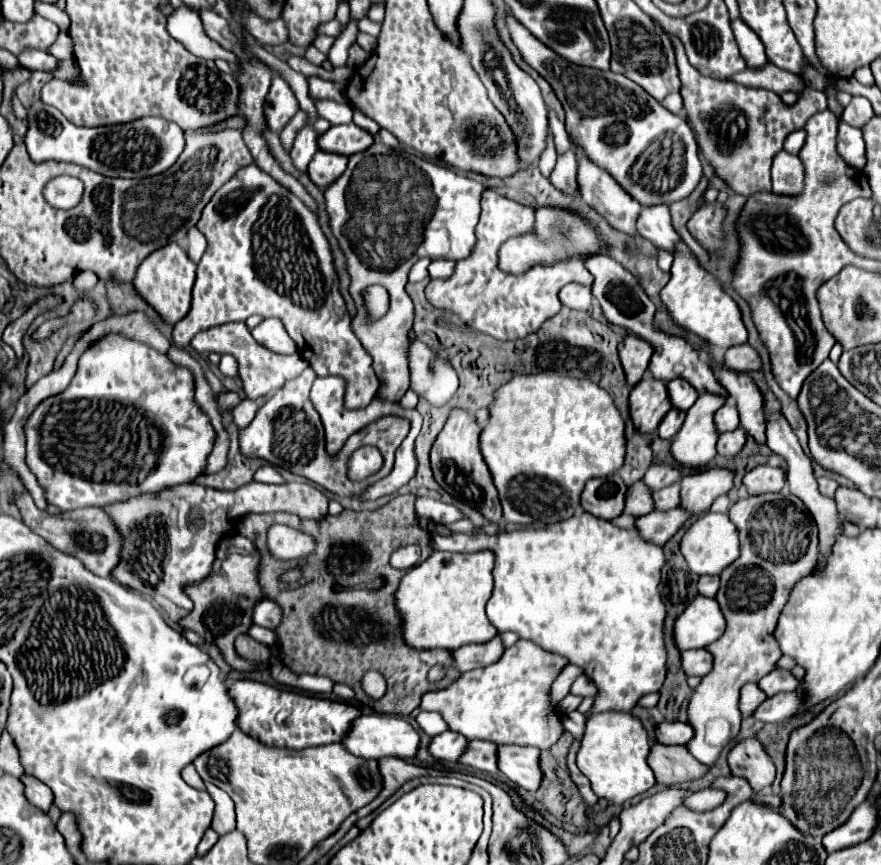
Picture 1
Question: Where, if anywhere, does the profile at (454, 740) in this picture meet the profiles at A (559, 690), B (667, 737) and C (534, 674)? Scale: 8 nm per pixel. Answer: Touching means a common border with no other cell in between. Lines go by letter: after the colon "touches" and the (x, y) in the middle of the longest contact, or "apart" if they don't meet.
A: apart
B: apart
C: touches (459, 733)

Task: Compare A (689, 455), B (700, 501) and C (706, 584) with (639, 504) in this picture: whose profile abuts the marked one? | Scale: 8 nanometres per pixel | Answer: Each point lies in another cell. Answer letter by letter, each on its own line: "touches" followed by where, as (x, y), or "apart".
A: apart
B: apart
C: apart

